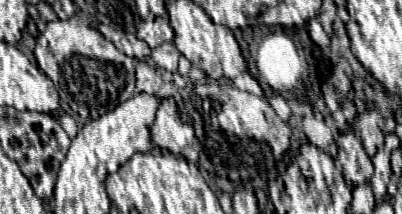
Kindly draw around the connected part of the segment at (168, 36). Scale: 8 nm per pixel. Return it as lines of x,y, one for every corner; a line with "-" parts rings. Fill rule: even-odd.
166,18
142,20
137,25
137,37
143,39
151,49
165,42
173,42
174,32

